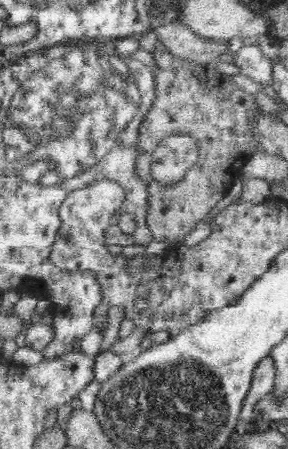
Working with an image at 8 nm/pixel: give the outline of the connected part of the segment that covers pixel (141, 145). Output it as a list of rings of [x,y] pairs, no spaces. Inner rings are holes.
[[[160,39],[154,43],[154,49],[150,53],[154,59],[154,67],[149,68],[153,73],[154,95],[151,106],[137,131],[133,175],[141,179],[147,189],[145,220],[147,228],[152,231],[153,239],[174,245],[196,227],[198,222],[230,191],[234,183],[241,180],[241,169],[244,164],[248,163],[252,155],[261,151],[256,125],[260,123],[260,119],[264,119],[265,114],[264,107],[260,107],[260,99],[252,96],[253,93],[248,91],[248,87],[240,87],[240,83],[236,83],[236,79],[232,79],[228,71],[220,67],[220,61],[212,61],[208,65],[204,62],[185,60],[182,56],[170,53]],[[170,134],[192,134],[196,137],[199,141],[199,159],[197,165],[188,171],[187,179],[163,189],[152,179],[151,155]]]

